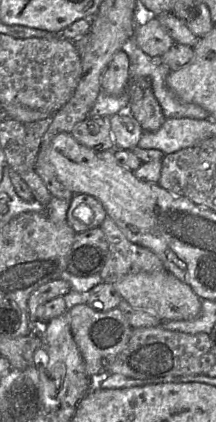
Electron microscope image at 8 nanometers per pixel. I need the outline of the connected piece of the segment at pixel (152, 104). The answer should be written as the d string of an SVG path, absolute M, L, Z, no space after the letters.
M129 77L128 112L140 124L143 131L155 132L163 124L165 116L153 93L152 83L149 78L141 77L130 80Z

